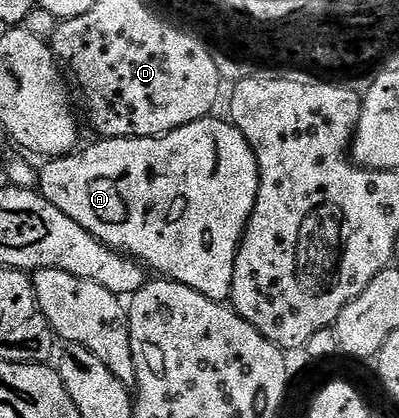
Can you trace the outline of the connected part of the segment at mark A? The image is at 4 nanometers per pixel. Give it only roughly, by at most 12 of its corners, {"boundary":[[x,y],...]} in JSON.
{"boundary":[[214,116],[37,173],[57,211],[205,299],[259,190]]}

